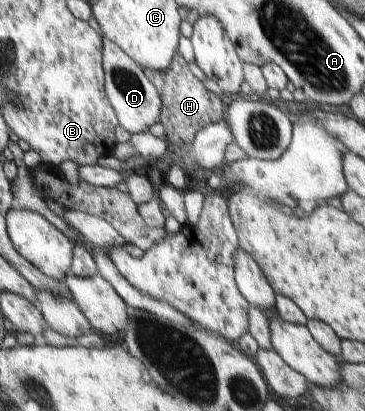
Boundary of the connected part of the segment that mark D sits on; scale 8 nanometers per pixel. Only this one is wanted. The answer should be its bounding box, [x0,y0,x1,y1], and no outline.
[103,37,164,134]

